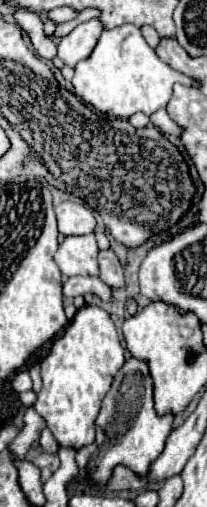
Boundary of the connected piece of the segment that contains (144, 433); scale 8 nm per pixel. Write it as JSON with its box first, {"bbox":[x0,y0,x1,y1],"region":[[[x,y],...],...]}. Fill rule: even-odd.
{"bbox":[77,356,173,484],"region":[[[129,356],[125,360],[125,364],[121,366],[121,370],[113,380],[111,390],[103,400],[95,426],[97,426],[95,444],[77,450],[77,464],[81,478],[89,476],[95,478],[99,484],[105,484],[111,476],[111,470],[117,464],[129,466],[141,476],[147,474],[149,464],[163,452],[165,438],[173,430],[173,416],[159,416],[155,412],[151,374],[147,372],[147,364],[143,364],[143,360],[135,360],[135,356]]]}

